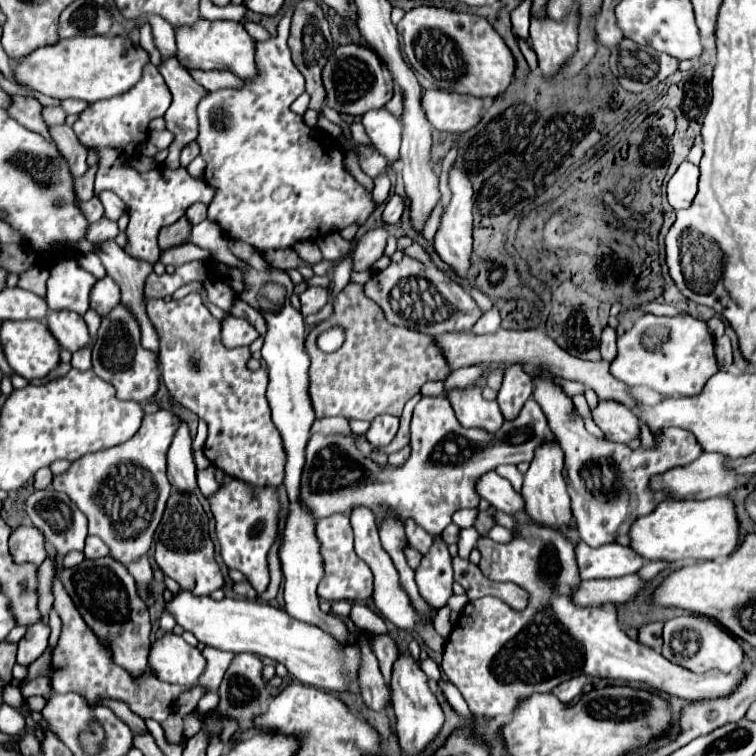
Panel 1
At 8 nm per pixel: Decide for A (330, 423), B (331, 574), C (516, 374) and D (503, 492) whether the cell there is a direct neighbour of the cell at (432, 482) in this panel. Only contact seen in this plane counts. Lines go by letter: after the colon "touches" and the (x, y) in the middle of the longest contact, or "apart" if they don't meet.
A: touches (331, 433)
B: touches (333, 514)
C: touches (519, 412)
D: touches (477, 481)

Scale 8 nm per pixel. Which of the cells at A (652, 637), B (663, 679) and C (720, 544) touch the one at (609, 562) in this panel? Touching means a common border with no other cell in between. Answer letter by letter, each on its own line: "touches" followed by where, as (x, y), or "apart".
A: apart
B: touches (576, 563)
C: touches (638, 553)

